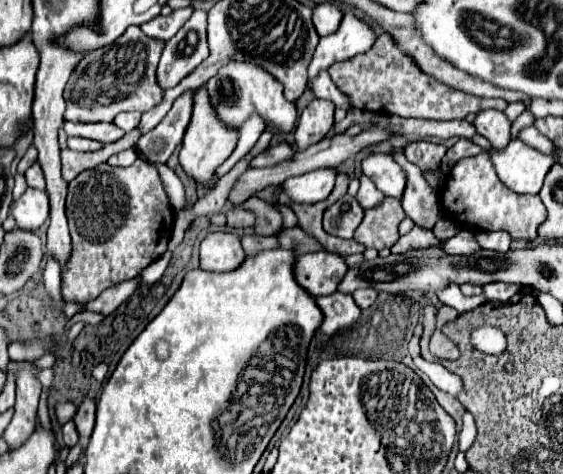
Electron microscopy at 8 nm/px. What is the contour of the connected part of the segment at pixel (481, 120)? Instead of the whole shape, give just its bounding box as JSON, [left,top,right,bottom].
[474,109,512,149]

